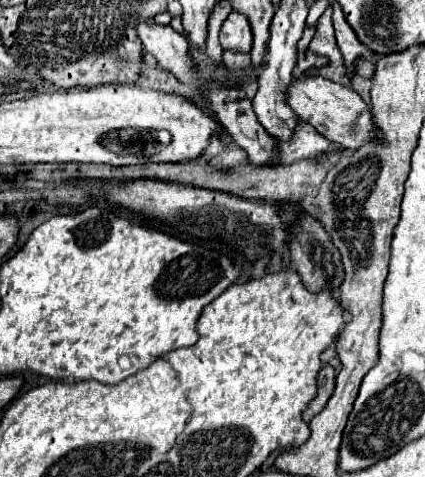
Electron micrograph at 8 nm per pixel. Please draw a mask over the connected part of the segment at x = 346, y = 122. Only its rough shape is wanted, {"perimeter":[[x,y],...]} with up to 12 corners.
{"perimeter":[[323,77],[291,81],[299,119],[355,151],[381,139],[371,107]]}

